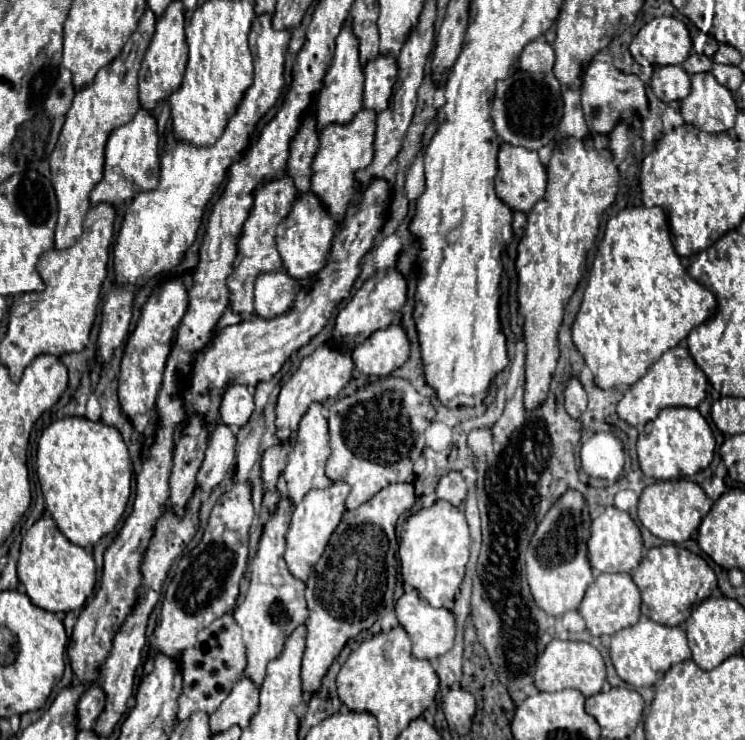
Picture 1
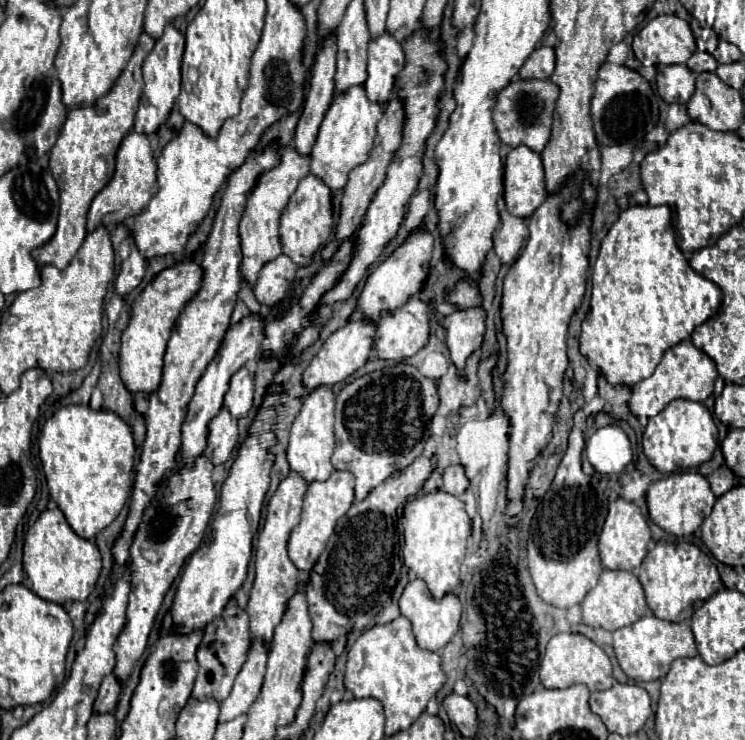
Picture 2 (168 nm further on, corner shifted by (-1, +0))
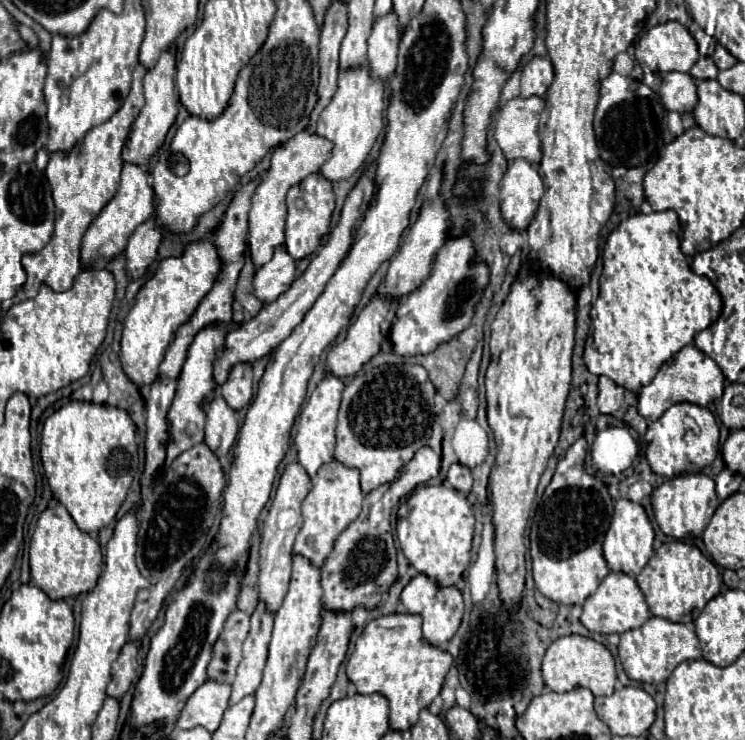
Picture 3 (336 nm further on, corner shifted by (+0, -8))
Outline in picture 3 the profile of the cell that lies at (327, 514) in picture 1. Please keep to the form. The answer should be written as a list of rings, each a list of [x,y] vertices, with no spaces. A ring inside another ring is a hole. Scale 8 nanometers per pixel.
[[[336,461],[320,467],[320,471],[316,473],[316,479],[312,479],[312,489],[302,503],[304,525],[294,541],[294,553],[306,557],[312,565],[320,567],[324,559],[330,555],[332,545],[340,535],[340,531],[344,531],[360,515],[362,499],[364,495],[360,491],[356,469],[348,469]]]

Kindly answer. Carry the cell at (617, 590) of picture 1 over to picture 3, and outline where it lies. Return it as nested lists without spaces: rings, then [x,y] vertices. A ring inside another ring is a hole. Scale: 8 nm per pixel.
[[[608,573],[606,579],[600,583],[598,591],[594,595],[590,595],[584,601],[584,611],[582,611],[582,625],[592,631],[592,633],[624,633],[630,629],[636,629],[640,625],[644,625],[648,619],[652,617],[646,599],[636,583],[636,579],[632,575],[624,575],[624,573]]]

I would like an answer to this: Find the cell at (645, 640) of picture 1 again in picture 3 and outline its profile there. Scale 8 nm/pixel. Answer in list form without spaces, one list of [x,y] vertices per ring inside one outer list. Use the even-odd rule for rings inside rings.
[[[650,617],[642,627],[626,631],[620,635],[618,643],[618,657],[626,671],[626,675],[632,681],[638,683],[662,683],[670,677],[670,673],[680,665],[682,661],[702,659],[698,637],[692,629],[688,629],[682,623],[672,623],[662,617]]]

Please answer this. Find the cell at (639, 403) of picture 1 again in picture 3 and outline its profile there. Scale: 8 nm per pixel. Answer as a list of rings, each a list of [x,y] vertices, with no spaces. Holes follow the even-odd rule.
[[[686,345],[674,357],[670,357],[660,367],[660,371],[656,373],[652,383],[646,385],[638,393],[638,413],[648,421],[656,421],[668,407],[676,405],[676,403],[688,401],[688,403],[706,407],[710,401],[720,399],[722,391],[724,391],[724,375],[720,371],[720,367],[694,345]]]

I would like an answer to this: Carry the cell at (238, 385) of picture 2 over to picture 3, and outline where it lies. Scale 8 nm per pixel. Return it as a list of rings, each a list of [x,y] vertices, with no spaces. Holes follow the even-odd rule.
[[[240,363],[232,367],[228,381],[220,387],[220,393],[230,409],[240,411],[242,407],[250,405],[252,401],[252,367],[246,363]]]

